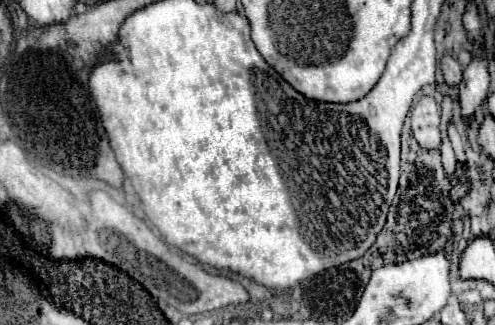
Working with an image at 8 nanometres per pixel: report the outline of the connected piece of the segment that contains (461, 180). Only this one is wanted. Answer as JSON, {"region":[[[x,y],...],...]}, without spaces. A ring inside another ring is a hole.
{"region":[[[457,160],[457,168],[455,168],[453,176],[449,176],[449,184],[451,184],[451,190],[449,190],[451,202],[461,204],[461,200],[471,192],[471,186],[473,186],[473,180],[469,178],[465,162]]]}

